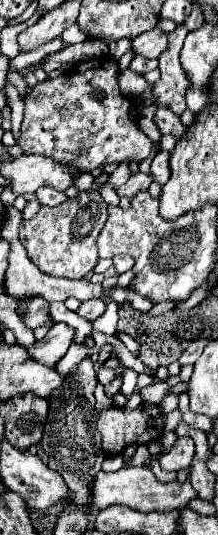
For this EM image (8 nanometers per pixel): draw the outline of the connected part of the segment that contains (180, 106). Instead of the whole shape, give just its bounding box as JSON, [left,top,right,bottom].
[153,24,189,116]

